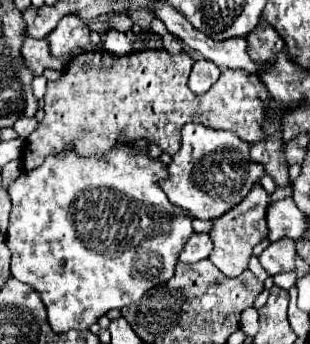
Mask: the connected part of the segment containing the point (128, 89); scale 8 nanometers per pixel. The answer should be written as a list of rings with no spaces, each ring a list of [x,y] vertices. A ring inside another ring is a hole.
[[[166,49],[160,51],[134,51],[124,57],[116,57],[104,51],[90,51],[72,57],[64,75],[58,81],[48,81],[44,95],[46,117],[40,121],[40,127],[26,139],[24,147],[24,169],[32,171],[48,155],[62,153],[70,143],[78,149],[80,155],[102,155],[116,145],[120,133],[130,141],[146,137],[150,143],[158,143],[166,153],[174,155],[180,149],[180,131],[186,123],[202,123],[210,129],[222,129],[236,133],[246,143],[256,143],[262,139],[262,121],[266,107],[278,107],[266,87],[256,75],[250,75],[242,69],[226,69],[220,79],[204,95],[194,95],[188,89],[190,75],[190,55],[176,53],[170,55]]]

